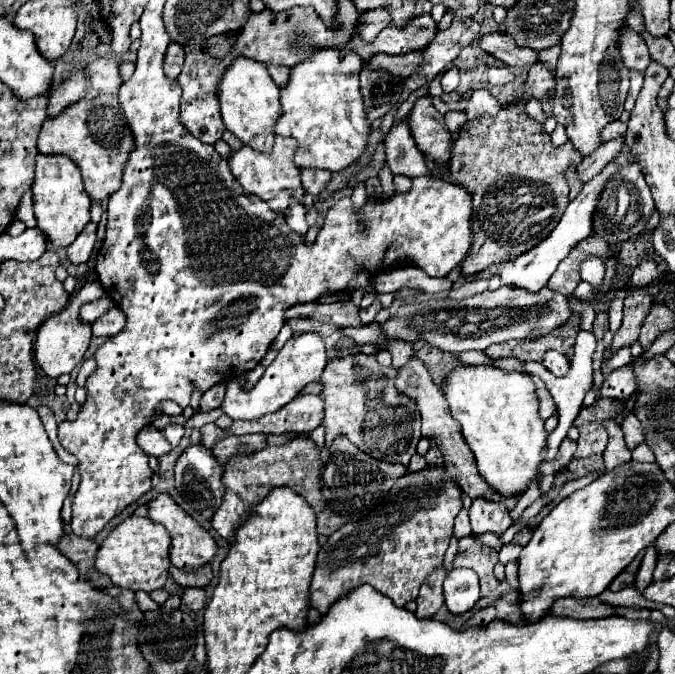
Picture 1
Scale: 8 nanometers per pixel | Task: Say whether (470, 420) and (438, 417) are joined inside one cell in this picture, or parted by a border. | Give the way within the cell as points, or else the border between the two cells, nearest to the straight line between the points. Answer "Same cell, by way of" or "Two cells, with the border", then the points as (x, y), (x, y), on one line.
Two cells, with the border (441, 390), (443, 391), (444, 399), (447, 399), (453, 418), (459, 421), (460, 433), (463, 433), (463, 438), (467, 441), (468, 447), (471, 448)

